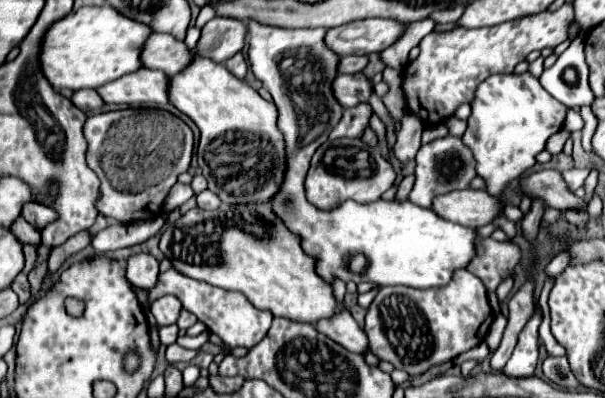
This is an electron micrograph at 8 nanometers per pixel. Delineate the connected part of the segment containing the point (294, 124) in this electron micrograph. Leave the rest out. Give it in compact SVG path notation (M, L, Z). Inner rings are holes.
M254 19L246 21L248 25L248 59L250 59L250 69L264 83L264 87L270 91L276 107L278 107L278 129L284 135L286 141L286 171L284 171L284 181L280 191L268 201L272 207L274 215L282 219L282 223L300 237L302 249L314 257L316 261L316 273L326 281L332 283L334 279L342 279L344 283L354 281L374 281L378 285L406 285L406 287L416 287L416 289L430 289L430 287L442 287L452 279L452 273L460 267L466 267L470 259L476 255L476 231L446 223L440 219L434 211L422 209L414 203L406 201L372 201L372 203L356 203L356 201L344 201L340 207L334 211L320 211L306 199L306 189L304 189L304 179L306 171L310 165L310 159L314 151L328 139L330 131L336 127L338 119L342 117L342 107L332 95L332 81L336 77L338 61L336 57L324 43L326 29L282 29L282 27L270 27L264 23L258 23ZM290 83L296 83L302 93L308 95L308 101L292 101L290 97ZM362 253L366 255L366 267L362 273L352 273L348 269L350 259Z

